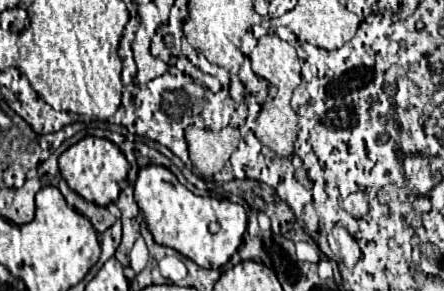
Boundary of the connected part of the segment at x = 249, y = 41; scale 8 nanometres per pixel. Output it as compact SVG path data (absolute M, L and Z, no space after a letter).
M254 27L253 32L247 32L241 40L240 50L245 58L249 58L250 53L257 45L258 39L269 33L269 31L258 31L258 29L260 29L260 27Z

